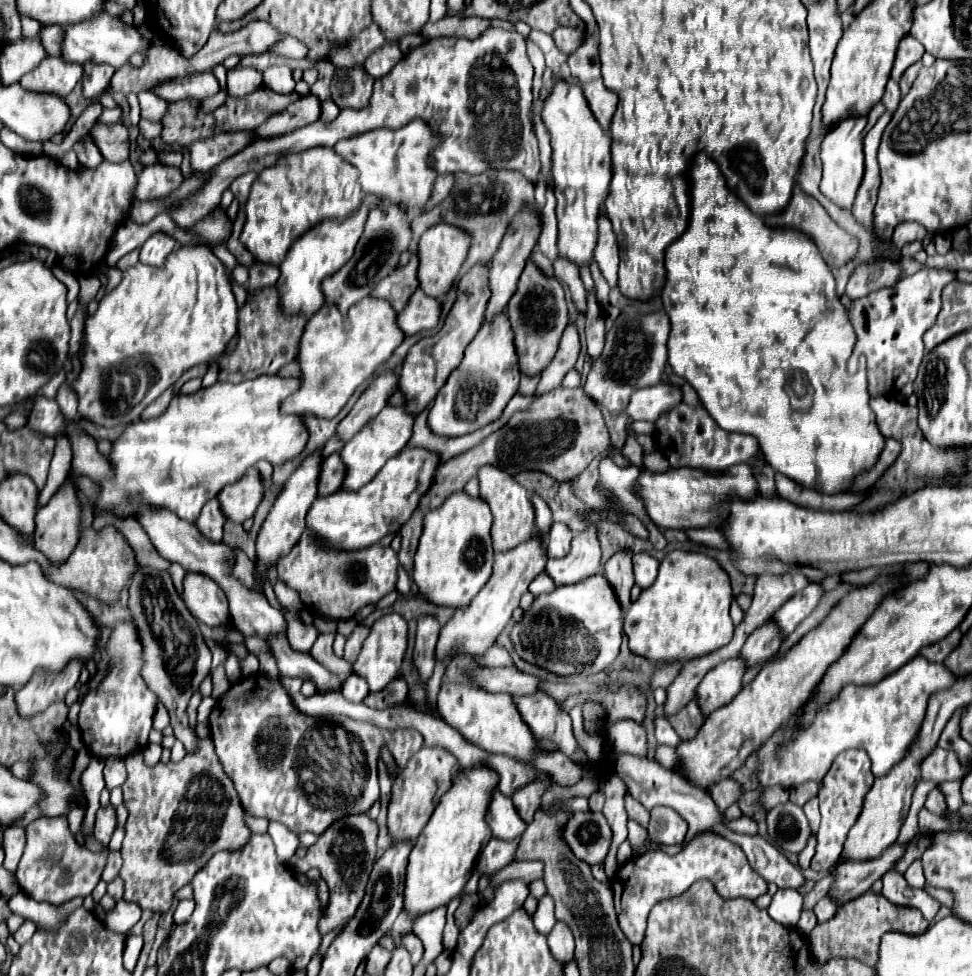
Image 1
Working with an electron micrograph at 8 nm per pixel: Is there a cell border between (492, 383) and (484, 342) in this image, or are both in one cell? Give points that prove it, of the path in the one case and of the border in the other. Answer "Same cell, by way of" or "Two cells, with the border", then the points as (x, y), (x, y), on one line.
Same cell, by way of (485, 363)

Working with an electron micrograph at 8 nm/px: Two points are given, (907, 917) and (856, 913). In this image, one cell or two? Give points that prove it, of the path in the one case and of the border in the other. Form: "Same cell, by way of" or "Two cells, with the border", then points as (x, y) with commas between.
Same cell, by way of (891, 918), (884, 911), (878, 916)

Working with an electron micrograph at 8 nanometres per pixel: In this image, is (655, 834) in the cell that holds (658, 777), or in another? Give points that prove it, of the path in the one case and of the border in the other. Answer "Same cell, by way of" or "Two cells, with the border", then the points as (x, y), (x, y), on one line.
Two cells, with the border (650, 811), (664, 806), (669, 806), (671, 809), (676, 810), (682, 818), (685, 818), (689, 826), (684, 840)

